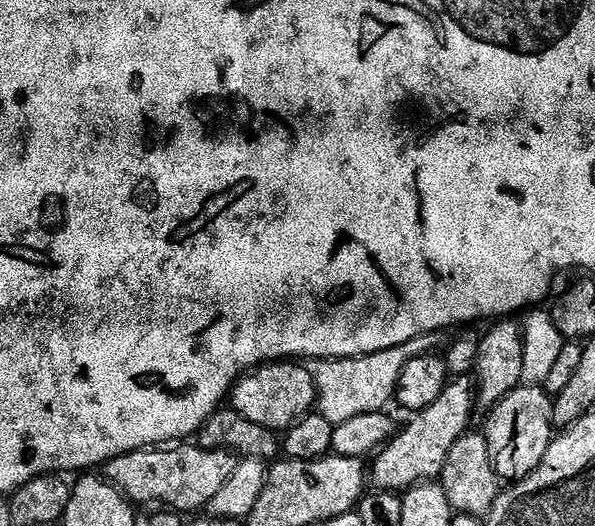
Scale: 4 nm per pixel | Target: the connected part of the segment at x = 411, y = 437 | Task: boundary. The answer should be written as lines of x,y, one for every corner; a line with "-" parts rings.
469,375
452,378
439,399
435,399
431,407
412,414
405,430
402,433
400,430
372,458
372,484
374,481
377,489
388,489
390,493
400,494
412,485
440,478
443,463
447,463
447,455
451,447
455,447
455,439
459,439
470,428
469,420
473,417
473,409
475,410
474,378

